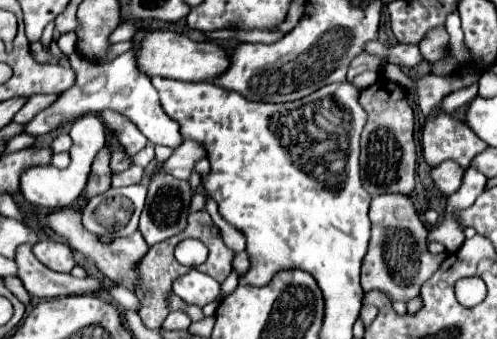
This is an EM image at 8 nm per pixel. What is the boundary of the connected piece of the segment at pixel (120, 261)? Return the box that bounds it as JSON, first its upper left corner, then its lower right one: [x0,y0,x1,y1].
[45,207,149,281]

